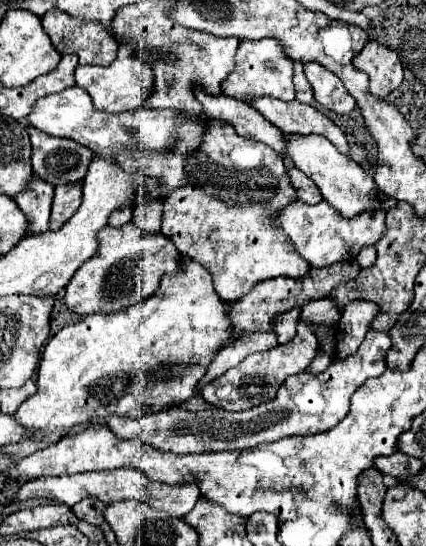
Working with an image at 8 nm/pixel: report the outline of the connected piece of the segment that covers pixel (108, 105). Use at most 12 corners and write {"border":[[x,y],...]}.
{"border":[[133,53],[107,67],[77,65],[75,81],[99,111],[143,107],[151,65]]}

